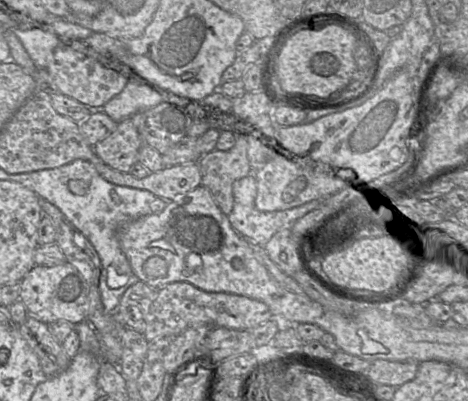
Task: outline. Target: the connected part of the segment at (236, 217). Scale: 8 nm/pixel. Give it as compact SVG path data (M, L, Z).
M254 174L234 181L232 185L233 209L228 215L231 226L242 235L249 243L256 243L265 247L272 236L281 229L290 229L293 223L306 215L308 212L323 206L322 200L312 200L301 206L297 206L281 211L259 211L255 207L255 198L257 194L257 185Z

